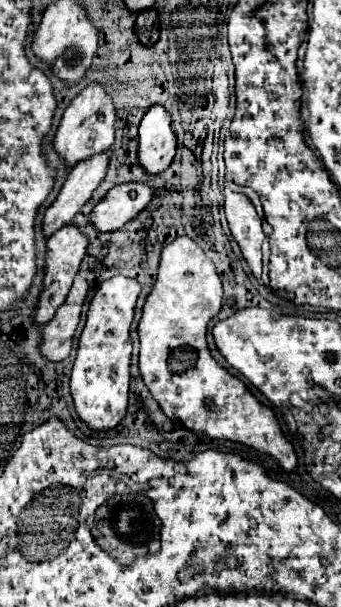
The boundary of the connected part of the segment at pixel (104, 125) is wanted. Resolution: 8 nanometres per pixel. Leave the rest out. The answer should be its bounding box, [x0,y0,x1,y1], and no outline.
[54,82,116,168]

